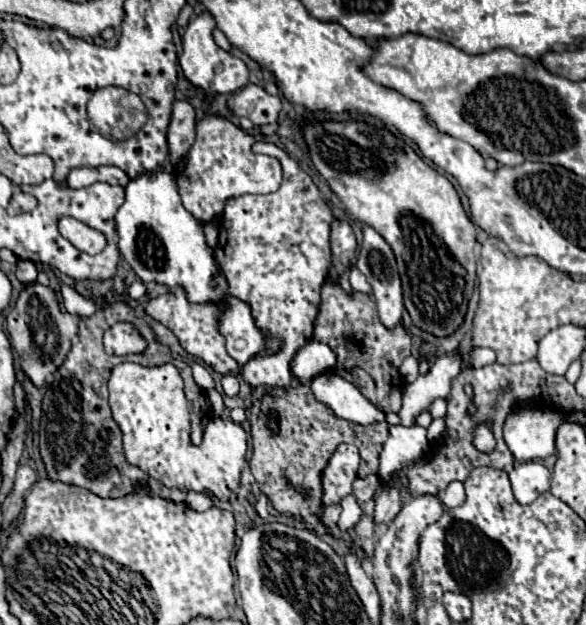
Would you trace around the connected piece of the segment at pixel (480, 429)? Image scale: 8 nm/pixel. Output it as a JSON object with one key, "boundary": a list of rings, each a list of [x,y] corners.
{"boundary":[[[489,421],[475,425],[471,435],[473,435],[473,445],[477,451],[481,451],[481,453],[495,451],[495,437],[493,437],[493,429],[491,429]]]}

